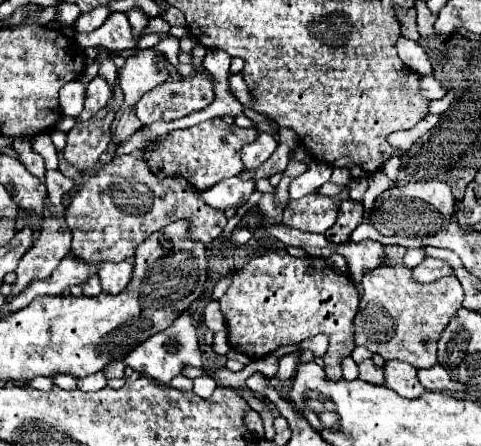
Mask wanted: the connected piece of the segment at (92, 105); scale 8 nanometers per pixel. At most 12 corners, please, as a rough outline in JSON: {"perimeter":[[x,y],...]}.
{"perimeter":[[106,79],[88,83],[84,111],[76,121],[94,117],[114,95]]}

